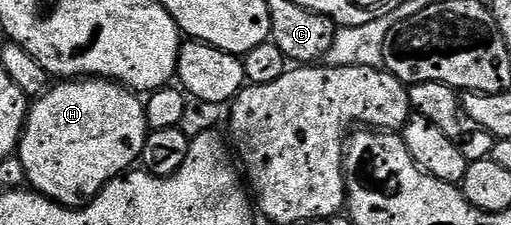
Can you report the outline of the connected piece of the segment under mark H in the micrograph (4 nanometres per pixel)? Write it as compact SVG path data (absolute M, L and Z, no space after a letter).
M66 79L47 89L45 95L37 98L37 100L29 106L26 114L26 125L22 129L22 140L18 143L16 156L20 159L20 163L24 167L26 180L29 188L33 190L33 192L41 193L42 196L47 197L49 201L56 202L57 205L81 207L89 205L90 202L93 201L94 196L96 196L109 181L116 180L117 177L123 176L123 174L133 170L135 166L139 164L142 152L144 151L147 132L146 107L143 98L135 93L133 89L128 89L116 81L108 81L105 79Z

